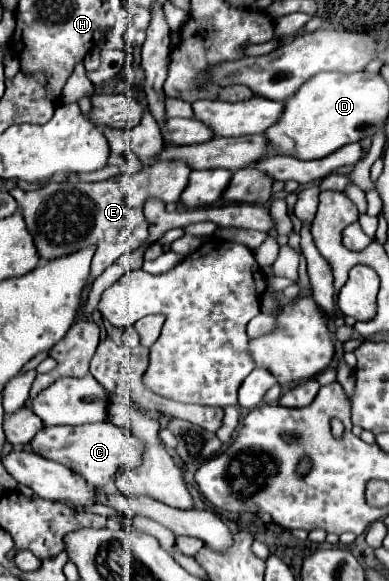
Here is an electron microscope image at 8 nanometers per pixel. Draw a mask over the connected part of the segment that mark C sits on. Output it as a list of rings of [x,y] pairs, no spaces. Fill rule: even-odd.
[[[109,422],[80,425],[43,426],[31,440],[33,452],[67,466],[69,470],[81,474],[91,486],[109,486],[115,482],[119,470],[131,470],[141,464],[143,444]]]

